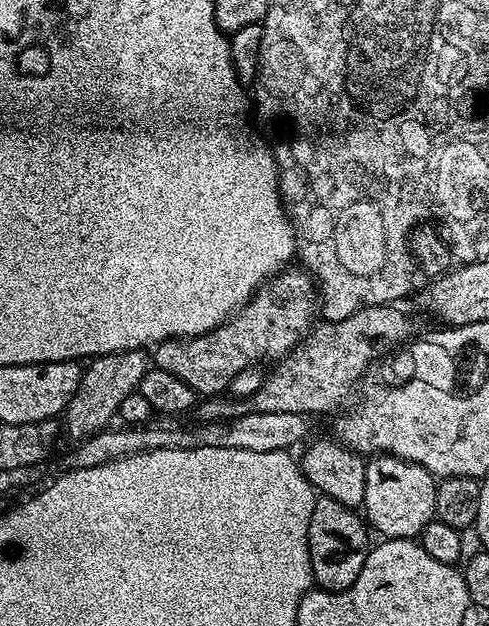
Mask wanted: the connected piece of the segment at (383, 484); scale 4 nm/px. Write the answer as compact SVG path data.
M375 455L366 465L365 519L377 535L379 532L379 537L391 540L409 540L417 537L424 530L426 523L435 519L437 489L435 476L424 470L424 466L395 456Z

